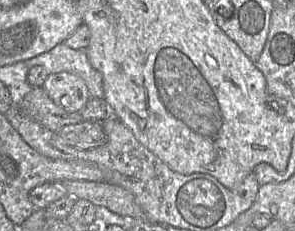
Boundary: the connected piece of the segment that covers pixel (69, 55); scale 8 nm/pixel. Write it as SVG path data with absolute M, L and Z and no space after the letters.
M60 43L24 62L28 68L43 66L49 75L60 72L76 74L85 81L91 98L104 99L102 74L90 64L86 50L72 49L65 43Z

